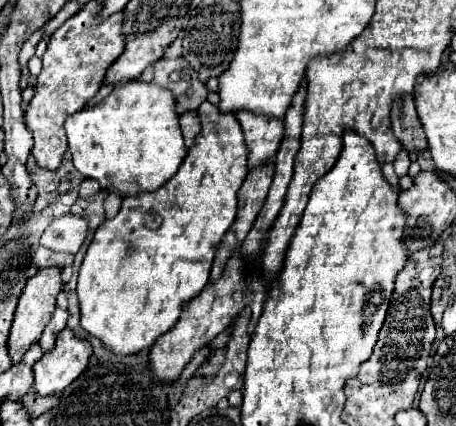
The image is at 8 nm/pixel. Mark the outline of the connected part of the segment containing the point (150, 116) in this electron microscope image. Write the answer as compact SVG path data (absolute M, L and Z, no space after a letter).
M130 81L114 87L102 103L68 117L64 129L74 167L84 177L96 179L104 191L120 197L162 187L186 157L172 93L154 83Z

